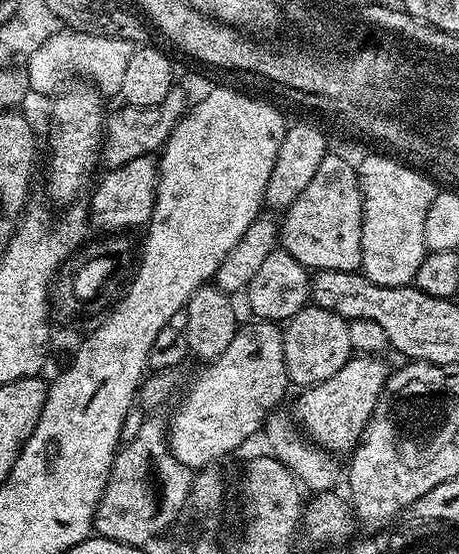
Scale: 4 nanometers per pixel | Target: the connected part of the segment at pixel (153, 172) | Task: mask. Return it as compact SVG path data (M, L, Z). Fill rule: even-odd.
M141 155L124 165L109 168L105 173L107 175L102 180L99 178L89 192L89 222L93 226L95 223L96 226L103 227L103 232L106 233L125 233L129 227L145 228L152 217L158 188L157 162L150 155Z

